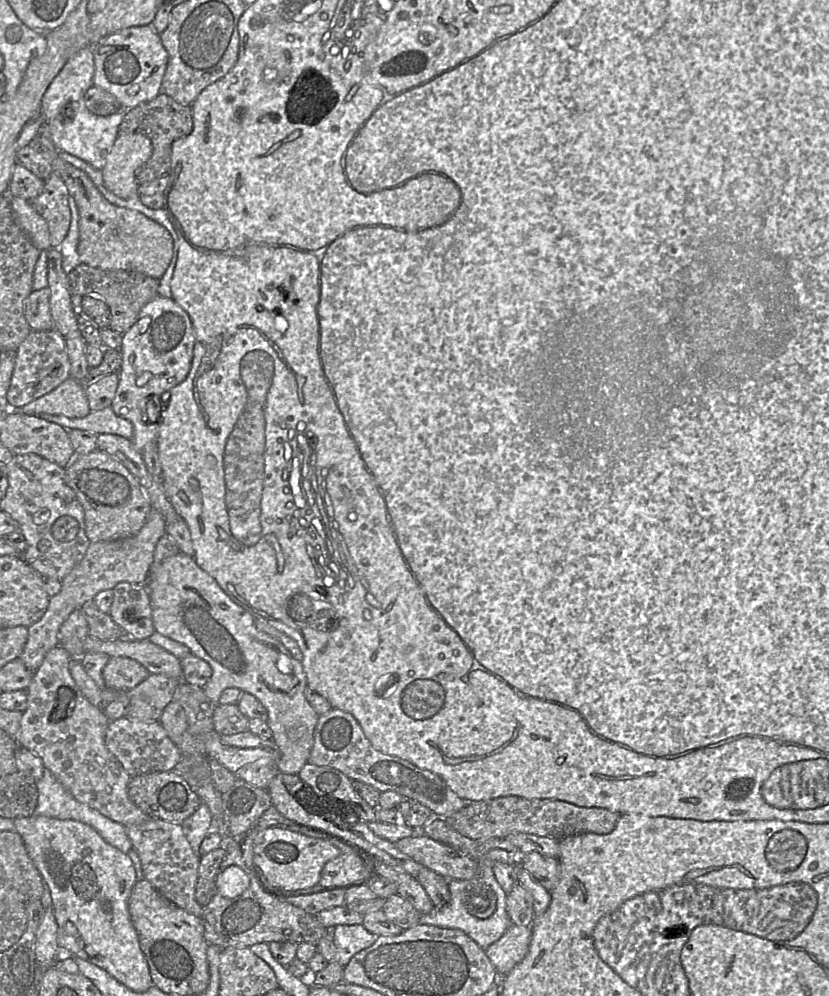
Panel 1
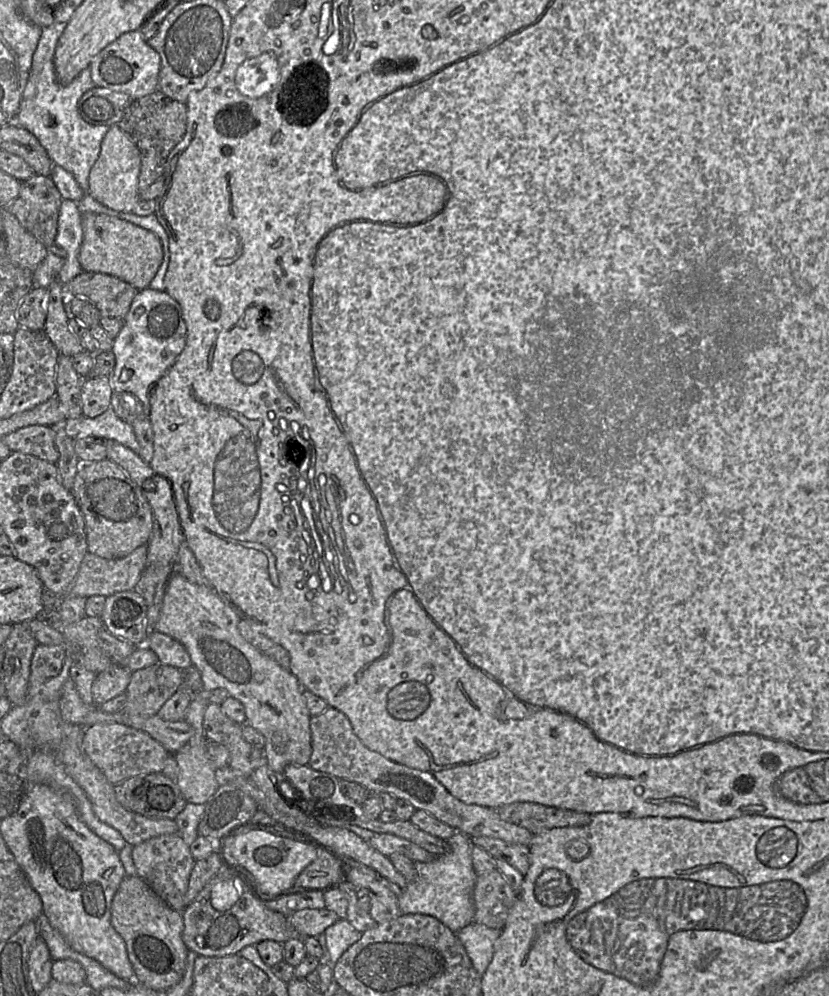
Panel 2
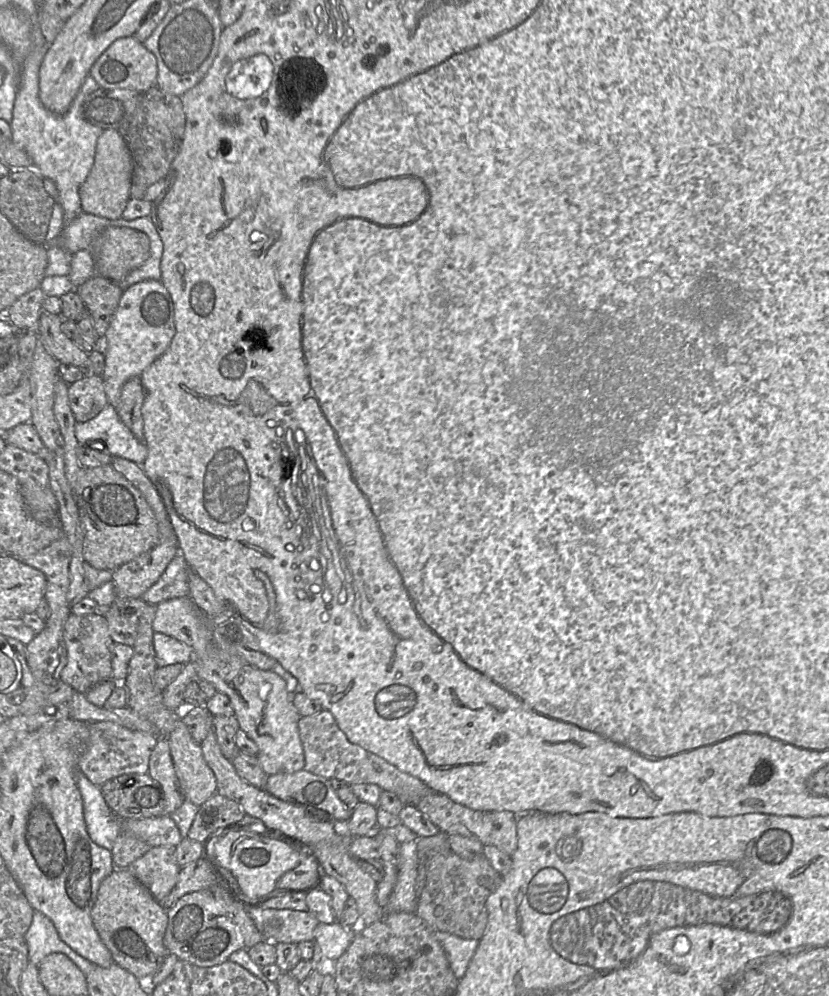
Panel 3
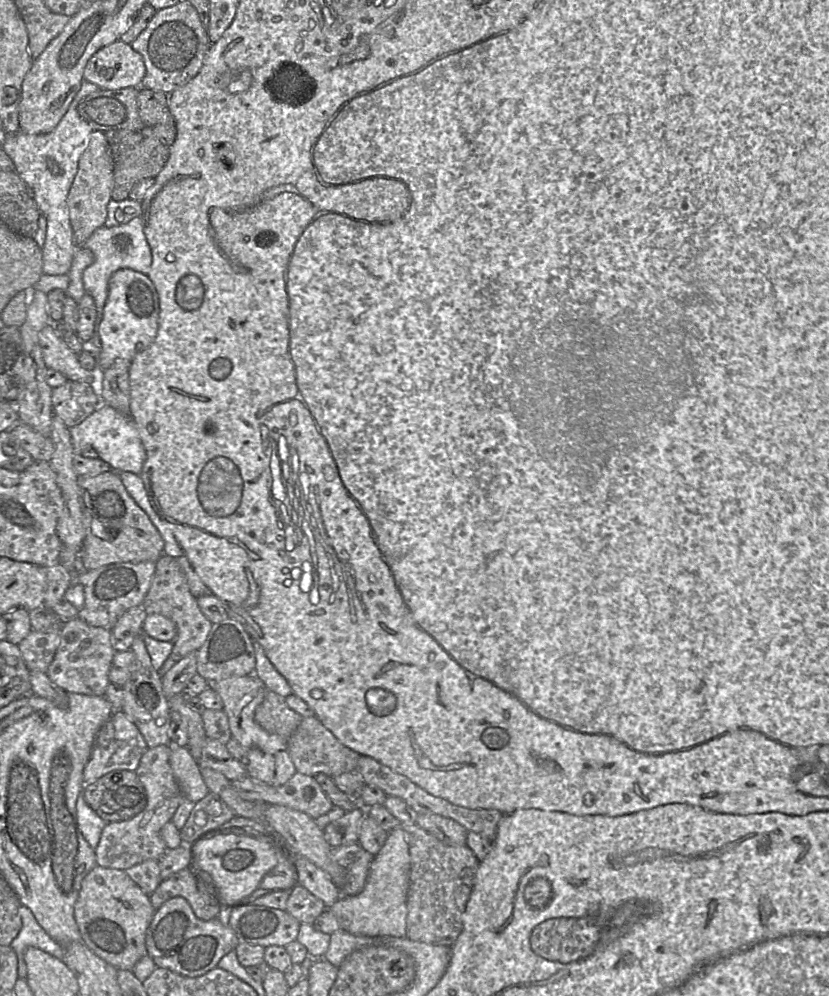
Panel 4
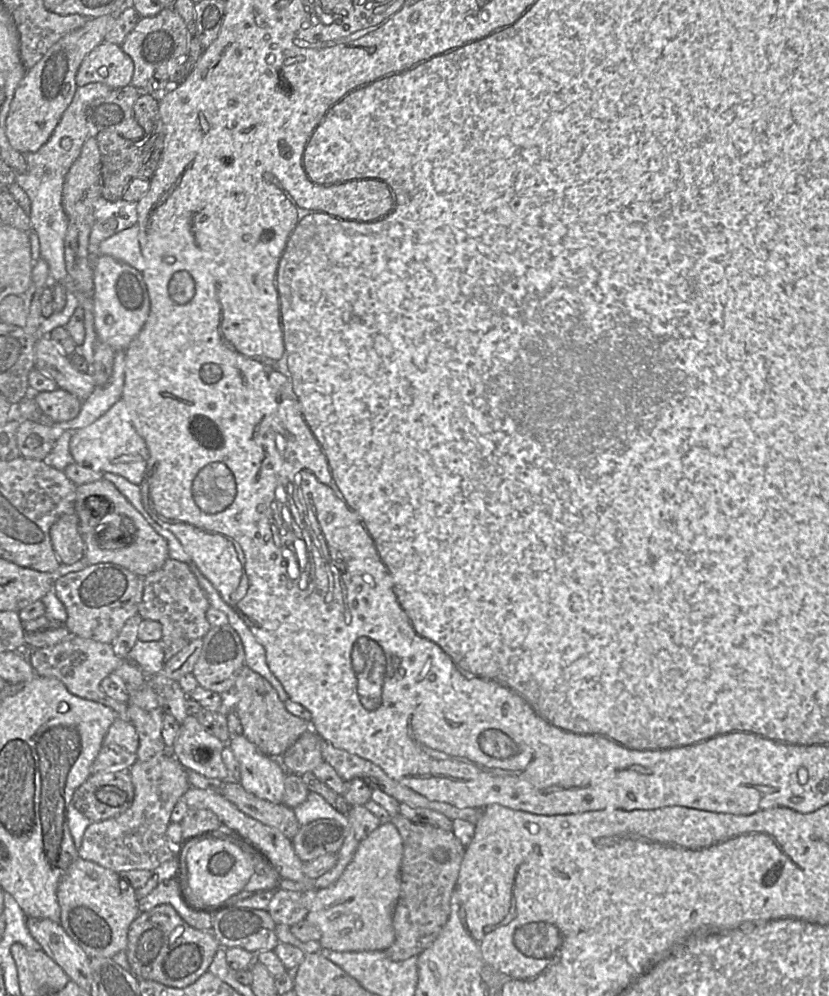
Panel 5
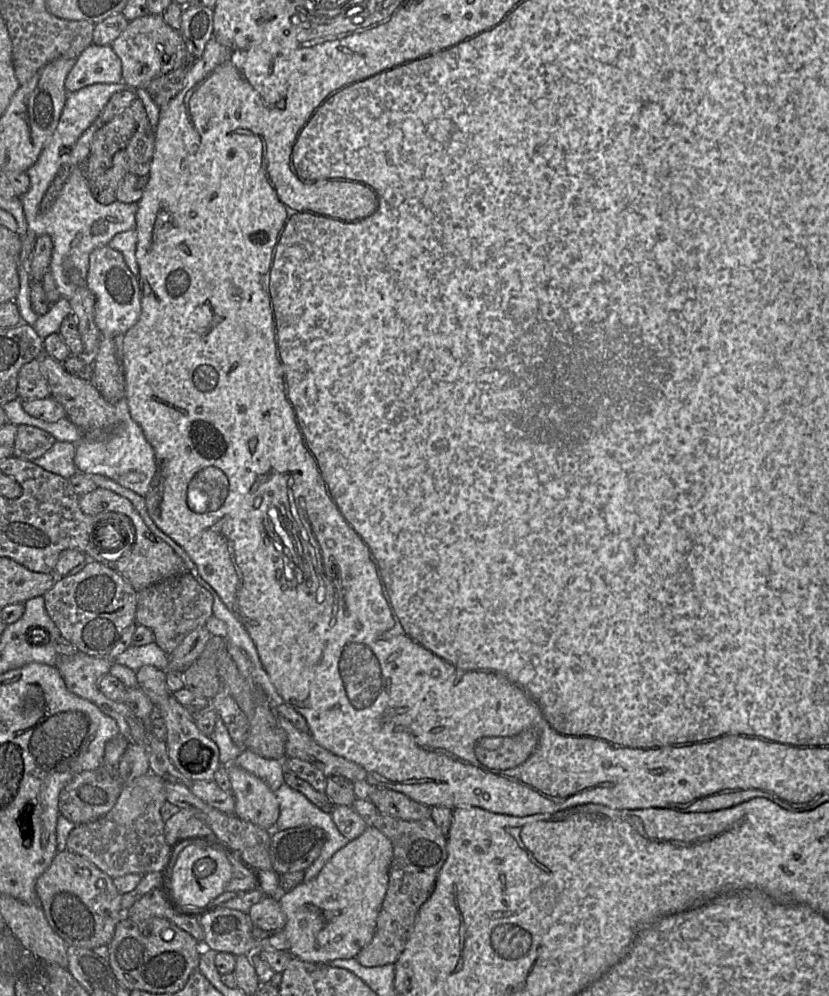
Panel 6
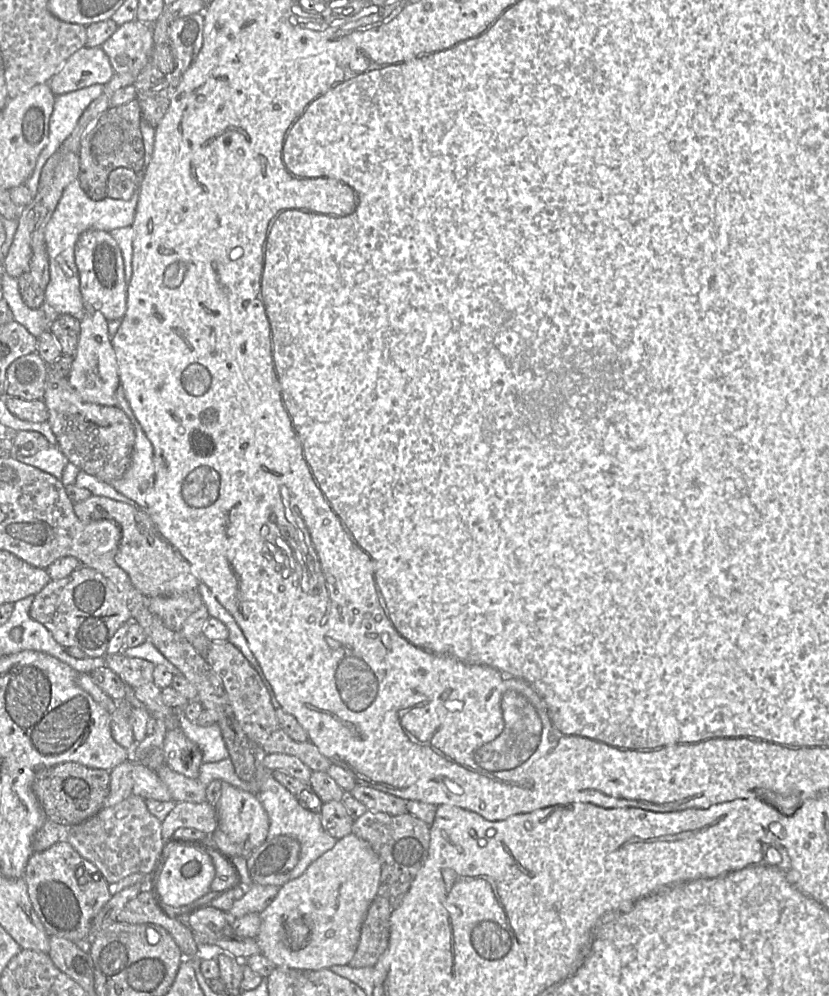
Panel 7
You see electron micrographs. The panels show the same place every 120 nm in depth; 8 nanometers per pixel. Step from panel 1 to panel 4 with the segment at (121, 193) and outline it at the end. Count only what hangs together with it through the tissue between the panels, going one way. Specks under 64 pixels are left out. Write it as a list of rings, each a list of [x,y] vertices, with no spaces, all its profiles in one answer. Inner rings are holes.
[[[92,131],[86,150],[82,153],[78,170],[67,197],[69,217],[76,247],[82,245],[89,236],[103,226],[107,217],[107,206],[112,199],[114,186],[114,163],[105,132]]]

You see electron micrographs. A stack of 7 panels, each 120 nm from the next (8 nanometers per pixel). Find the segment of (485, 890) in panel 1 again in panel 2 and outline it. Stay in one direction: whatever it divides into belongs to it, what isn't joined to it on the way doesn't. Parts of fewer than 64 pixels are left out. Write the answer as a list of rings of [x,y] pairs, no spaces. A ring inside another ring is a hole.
[[[455,832],[445,840],[447,850],[430,862],[415,862],[416,875],[407,883],[405,890],[398,896],[398,906],[404,914],[421,914],[436,918],[454,933],[474,923],[474,888],[476,873],[471,850],[474,846],[470,837]]]

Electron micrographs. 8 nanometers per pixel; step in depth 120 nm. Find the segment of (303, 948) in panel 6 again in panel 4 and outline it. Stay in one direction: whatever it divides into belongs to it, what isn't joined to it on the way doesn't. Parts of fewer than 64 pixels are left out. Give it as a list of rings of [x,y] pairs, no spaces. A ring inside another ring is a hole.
[[[397,827],[389,831],[382,849],[374,856],[361,893],[343,896],[327,911],[334,915],[340,930],[355,936],[405,938],[407,898],[410,886],[410,854],[406,832]]]

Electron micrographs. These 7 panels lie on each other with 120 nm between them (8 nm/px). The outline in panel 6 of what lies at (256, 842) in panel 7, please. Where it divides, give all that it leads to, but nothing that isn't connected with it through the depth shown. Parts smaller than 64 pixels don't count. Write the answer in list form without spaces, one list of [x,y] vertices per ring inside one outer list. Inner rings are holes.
[[[226,763],[224,766],[235,798],[234,815],[273,831],[279,816],[279,802],[275,792],[260,778],[234,763]]]

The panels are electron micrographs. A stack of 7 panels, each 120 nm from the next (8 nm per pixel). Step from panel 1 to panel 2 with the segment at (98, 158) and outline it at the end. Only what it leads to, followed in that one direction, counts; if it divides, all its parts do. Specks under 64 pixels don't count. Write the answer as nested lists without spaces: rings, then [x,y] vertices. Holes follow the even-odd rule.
[[[48,26],[41,29],[41,36],[33,54],[29,78],[18,111],[13,122],[9,123],[15,123],[32,133],[46,150],[53,164],[70,172],[83,192],[89,194],[87,192],[90,171],[99,156],[101,142],[110,126],[92,125],[86,122],[79,113],[79,99],[85,92],[95,87],[89,67],[68,85],[58,82],[54,54],[61,33],[61,26]]]

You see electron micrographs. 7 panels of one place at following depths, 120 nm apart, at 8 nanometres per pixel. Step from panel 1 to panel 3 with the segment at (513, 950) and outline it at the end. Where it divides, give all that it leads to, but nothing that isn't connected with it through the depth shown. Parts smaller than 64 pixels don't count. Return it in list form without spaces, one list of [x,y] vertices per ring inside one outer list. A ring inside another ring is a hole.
[[[435,931],[436,939],[441,943],[449,965],[456,978],[461,979],[479,945],[477,939],[463,939],[453,934]]]

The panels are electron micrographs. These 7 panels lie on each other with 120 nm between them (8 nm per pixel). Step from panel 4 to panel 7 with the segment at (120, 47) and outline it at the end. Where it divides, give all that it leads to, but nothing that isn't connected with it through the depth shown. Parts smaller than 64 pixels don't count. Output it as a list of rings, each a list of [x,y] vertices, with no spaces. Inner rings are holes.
[[[83,47],[75,52],[52,76],[48,84],[55,96],[95,84],[107,84],[115,72],[101,47]]]

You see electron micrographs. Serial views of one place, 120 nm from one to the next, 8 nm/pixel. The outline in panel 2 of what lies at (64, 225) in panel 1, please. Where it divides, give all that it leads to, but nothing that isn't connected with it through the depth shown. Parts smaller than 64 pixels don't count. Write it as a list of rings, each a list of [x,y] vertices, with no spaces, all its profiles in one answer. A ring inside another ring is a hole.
[[[33,175],[31,178],[20,181],[18,196],[8,205],[3,207],[14,215],[20,224],[31,233],[44,246],[55,244],[58,229],[58,217],[63,198],[50,176]]]

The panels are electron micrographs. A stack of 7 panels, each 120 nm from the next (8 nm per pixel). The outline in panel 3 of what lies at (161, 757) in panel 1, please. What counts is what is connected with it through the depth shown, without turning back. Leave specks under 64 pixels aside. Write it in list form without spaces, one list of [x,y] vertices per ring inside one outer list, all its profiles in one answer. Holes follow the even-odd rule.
[[[94,722],[90,724],[90,735],[79,758],[78,770],[99,787],[123,774],[145,774],[148,772],[149,758],[157,742],[158,738],[153,735],[130,730],[114,722]]]

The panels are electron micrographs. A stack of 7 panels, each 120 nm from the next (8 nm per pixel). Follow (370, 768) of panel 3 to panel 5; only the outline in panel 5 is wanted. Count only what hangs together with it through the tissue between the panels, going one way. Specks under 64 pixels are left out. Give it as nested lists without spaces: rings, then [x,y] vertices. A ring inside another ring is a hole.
[[[312,728],[301,736],[281,755],[281,765],[286,772],[303,775],[312,772],[324,762],[321,741],[322,739]]]

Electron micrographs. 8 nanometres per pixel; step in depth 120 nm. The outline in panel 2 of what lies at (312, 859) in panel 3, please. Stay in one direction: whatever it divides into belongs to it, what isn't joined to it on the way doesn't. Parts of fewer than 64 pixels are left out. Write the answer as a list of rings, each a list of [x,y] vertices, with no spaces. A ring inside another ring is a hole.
[[[318,849],[317,858],[299,874],[295,886],[325,891],[343,880],[343,861],[328,849]]]

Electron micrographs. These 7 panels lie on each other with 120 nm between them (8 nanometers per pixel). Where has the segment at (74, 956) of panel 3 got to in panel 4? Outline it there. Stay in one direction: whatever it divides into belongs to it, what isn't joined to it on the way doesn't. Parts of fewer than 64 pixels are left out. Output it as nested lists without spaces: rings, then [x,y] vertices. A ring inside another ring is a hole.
[[[21,905],[19,915],[22,919],[22,928],[13,939],[10,946],[18,957],[18,977],[26,978],[27,970],[24,953],[28,947],[36,947],[63,960],[65,947],[56,942],[37,922],[32,911]]]

